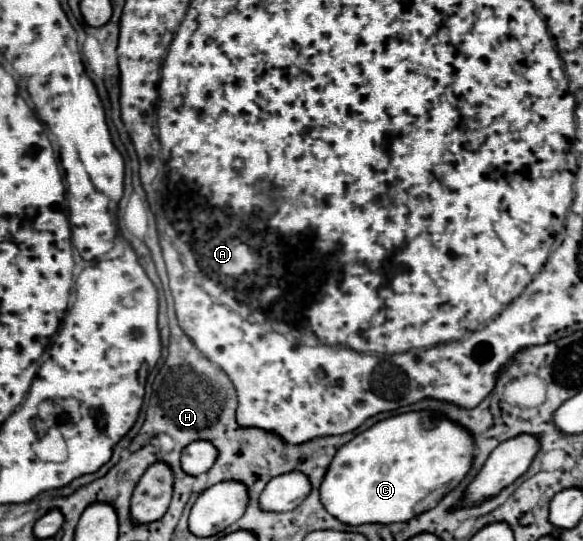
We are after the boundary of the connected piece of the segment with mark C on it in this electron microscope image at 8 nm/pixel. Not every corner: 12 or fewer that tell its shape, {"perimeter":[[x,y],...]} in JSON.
{"perimeter":[[427,411],[345,443],[321,485],[347,525],[429,511],[473,435]]}

